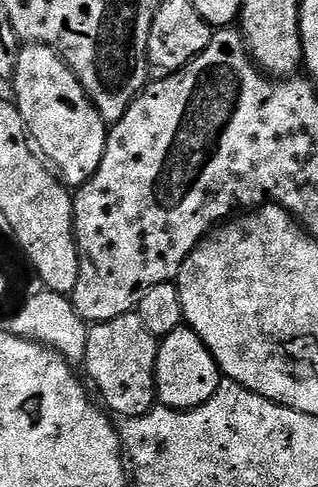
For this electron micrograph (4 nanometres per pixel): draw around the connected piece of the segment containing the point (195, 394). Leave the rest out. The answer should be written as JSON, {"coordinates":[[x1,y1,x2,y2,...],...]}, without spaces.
{"coordinates":[[182,325,174,333,159,340,159,344,156,362,157,400,165,407,173,407,175,411,188,411,191,407,210,401,210,397,214,397,220,388,222,372,198,333,194,333,191,327]]}

